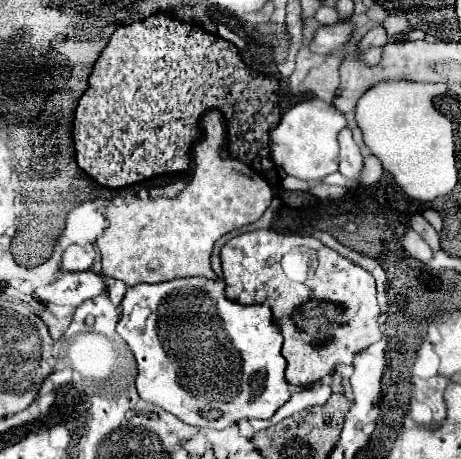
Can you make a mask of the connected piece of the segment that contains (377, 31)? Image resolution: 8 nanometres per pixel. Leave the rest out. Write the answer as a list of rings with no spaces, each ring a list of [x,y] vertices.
[[[376,25],[372,27],[362,39],[360,39],[360,49],[364,47],[370,47],[370,45],[386,45],[386,29],[382,25]]]

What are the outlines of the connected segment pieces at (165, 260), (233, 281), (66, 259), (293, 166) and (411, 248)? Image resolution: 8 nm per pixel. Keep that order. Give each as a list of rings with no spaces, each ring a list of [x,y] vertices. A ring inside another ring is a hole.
[[[208,111],[202,117],[202,135],[194,143],[194,169],[192,177],[186,185],[186,189],[176,197],[176,199],[152,199],[152,201],[142,201],[142,199],[128,199],[122,205],[106,203],[100,207],[100,213],[106,215],[110,227],[108,231],[100,237],[98,247],[102,253],[102,271],[108,277],[124,281],[128,287],[138,285],[146,279],[146,283],[162,283],[162,281],[172,281],[178,277],[206,277],[206,279],[216,279],[212,267],[210,267],[210,253],[214,243],[244,225],[250,225],[262,217],[262,213],[268,209],[268,205],[274,199],[274,191],[270,191],[270,185],[266,183],[264,177],[254,173],[250,167],[244,163],[230,159],[222,159],[221,153],[226,139],[226,128],[224,117],[220,111]]]
[[[272,230],[248,231],[248,233],[242,233],[242,235],[230,239],[222,247],[220,259],[222,259],[222,269],[224,269],[224,285],[226,285],[224,295],[226,295],[226,299],[232,299],[234,303],[240,303],[240,305],[268,305],[272,309],[272,319],[274,319],[272,323],[284,335],[282,355],[288,363],[286,365],[286,381],[292,385],[310,387],[310,385],[318,383],[322,377],[330,375],[336,369],[336,365],[352,363],[356,353],[360,353],[370,343],[374,343],[382,337],[380,325],[378,325],[380,307],[376,301],[376,283],[374,283],[372,273],[368,273],[360,265],[352,263],[350,259],[342,257],[340,253],[326,247],[322,241],[318,241],[314,237],[303,237],[293,233],[277,233]],[[318,301],[336,303],[336,305],[344,307],[344,313],[346,313],[346,323],[342,323],[338,329],[334,329],[332,339],[328,343],[324,343],[322,347],[312,345],[310,331],[300,329],[300,325],[298,325],[300,315],[296,313],[298,309],[314,307]]]
[[[70,245],[62,257],[62,269],[66,271],[88,271],[94,263],[94,245]]]
[[[304,99],[304,101],[296,103],[288,113],[284,113],[280,125],[270,133],[272,159],[286,175],[292,175],[296,179],[310,181],[310,183],[322,181],[326,175],[338,171],[338,133],[344,127],[346,127],[346,119],[334,105],[328,105],[320,99]]]
[[[408,231],[406,235],[404,235],[404,239],[402,239],[402,245],[404,245],[404,251],[410,255],[410,257],[414,257],[414,259],[418,259],[418,261],[422,261],[422,263],[428,263],[430,259],[432,259],[432,249],[420,239],[420,235],[416,235],[416,231]]]

